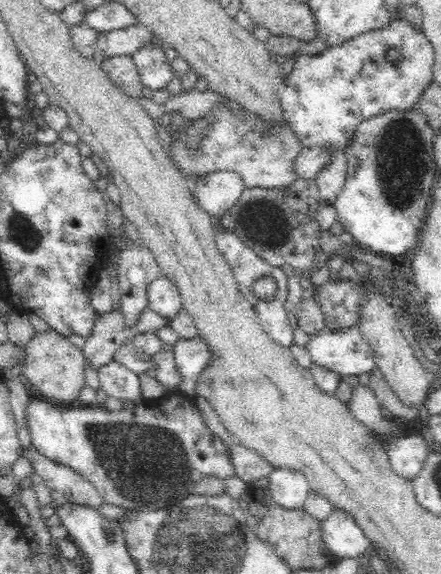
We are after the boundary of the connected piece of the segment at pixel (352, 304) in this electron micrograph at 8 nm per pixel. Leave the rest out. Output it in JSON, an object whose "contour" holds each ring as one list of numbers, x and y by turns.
{"contour":[[361,278,326,280,323,285,315,286,313,301,320,308,326,328,339,331,358,324,374,288]]}

